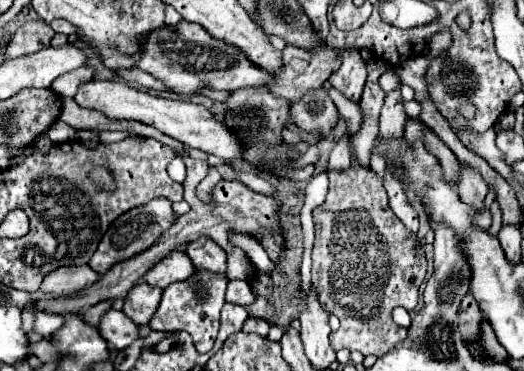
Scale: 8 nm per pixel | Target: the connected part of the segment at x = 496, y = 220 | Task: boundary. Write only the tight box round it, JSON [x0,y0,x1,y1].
[488,201,502,237]

